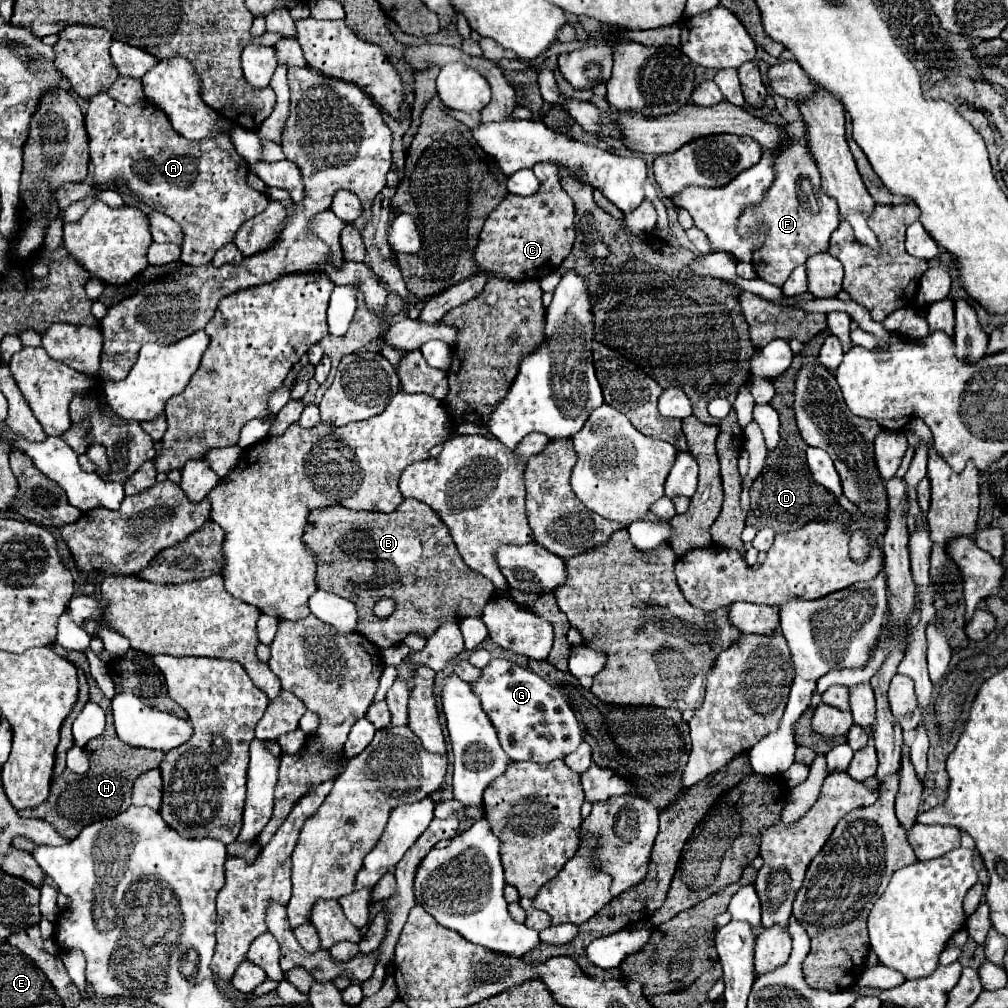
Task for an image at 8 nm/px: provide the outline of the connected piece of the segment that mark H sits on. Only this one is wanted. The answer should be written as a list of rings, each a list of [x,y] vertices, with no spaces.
[[[54,644],[52,650],[60,656],[64,656],[66,660],[70,660],[76,668],[86,672],[88,684],[90,684],[90,702],[98,704],[100,708],[104,708],[106,712],[106,730],[90,740],[96,744],[88,744],[84,748],[84,754],[90,760],[90,770],[84,774],[76,774],[72,770],[64,770],[62,776],[58,776],[52,782],[52,792],[48,796],[48,800],[42,806],[36,808],[28,808],[28,810],[20,810],[18,814],[24,818],[42,818],[46,822],[50,822],[62,836],[66,838],[76,838],[82,828],[86,828],[88,824],[94,824],[102,818],[114,818],[116,814],[124,812],[130,806],[130,790],[132,790],[132,782],[146,770],[158,768],[164,752],[162,750],[146,750],[146,748],[132,748],[128,744],[122,744],[118,736],[114,736],[114,724],[112,724],[112,710],[110,710],[110,700],[100,692],[100,688],[96,686],[96,682],[90,678],[88,674],[88,660],[84,652],[72,652],[72,650],[64,650],[62,646]]]

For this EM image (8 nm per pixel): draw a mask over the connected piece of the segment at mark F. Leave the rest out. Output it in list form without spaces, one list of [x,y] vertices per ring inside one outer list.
[[[788,132],[786,136],[788,140],[772,152],[776,174],[774,182],[766,190],[762,202],[750,204],[742,210],[736,224],[736,232],[742,238],[754,238],[762,232],[766,234],[764,244],[752,252],[752,266],[758,278],[774,286],[782,286],[790,272],[804,264],[808,256],[826,250],[830,234],[838,228],[838,206],[820,190],[820,172],[808,140],[794,138]]]

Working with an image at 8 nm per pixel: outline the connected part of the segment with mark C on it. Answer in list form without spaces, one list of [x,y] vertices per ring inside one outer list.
[[[538,162],[534,164],[534,174],[542,182],[542,188],[528,196],[514,196],[510,194],[488,218],[486,224],[480,232],[480,242],[476,246],[476,262],[490,272],[492,276],[498,278],[508,278],[508,280],[526,280],[526,278],[542,278],[562,264],[562,260],[568,256],[572,242],[574,242],[574,204],[568,198],[568,194],[560,188],[560,176],[558,176],[558,166],[550,162]]]

